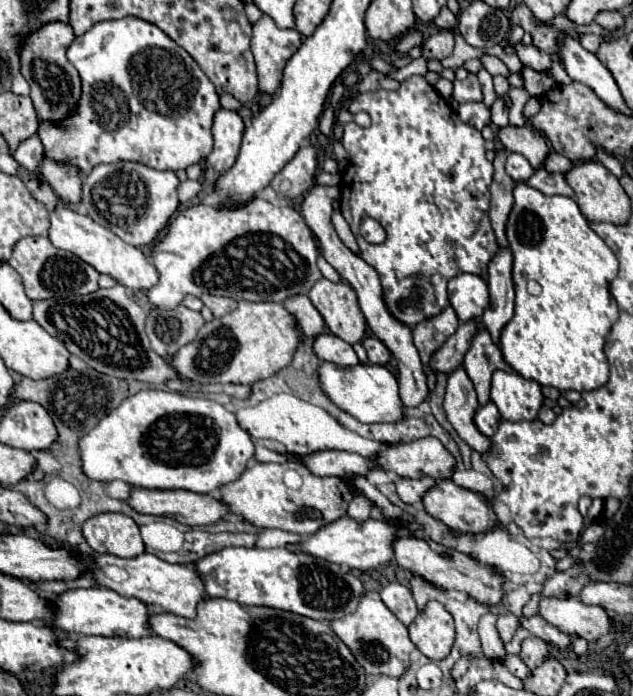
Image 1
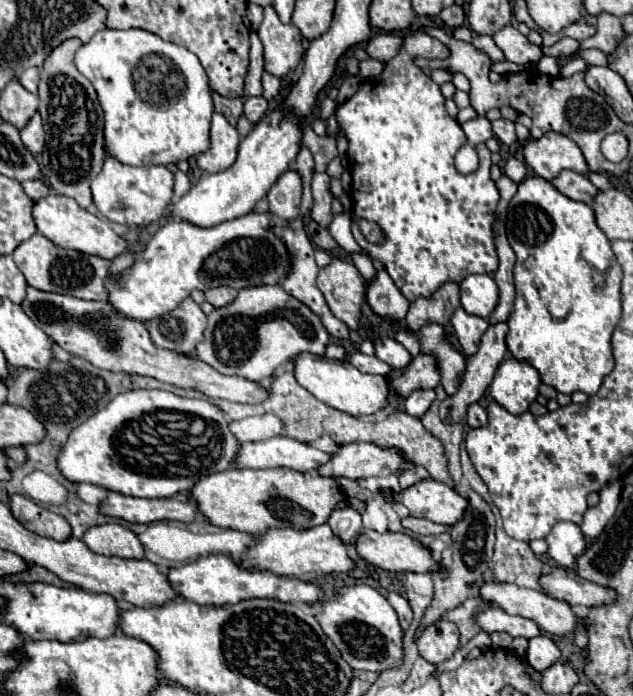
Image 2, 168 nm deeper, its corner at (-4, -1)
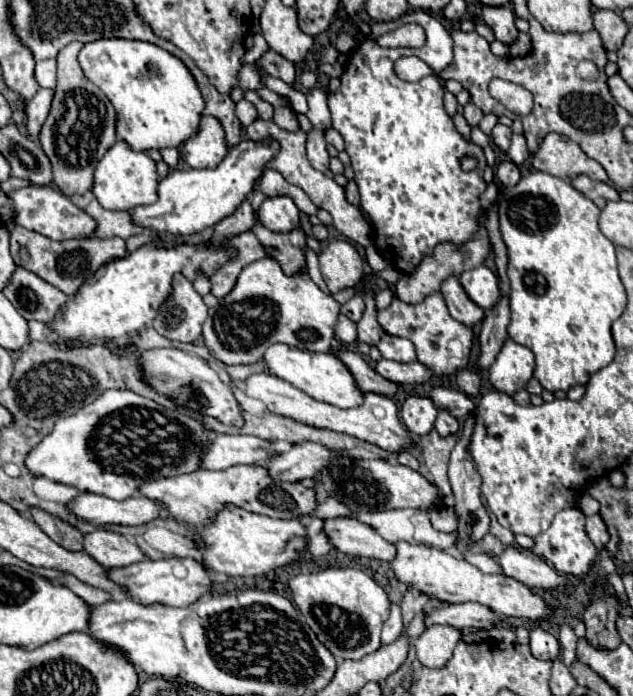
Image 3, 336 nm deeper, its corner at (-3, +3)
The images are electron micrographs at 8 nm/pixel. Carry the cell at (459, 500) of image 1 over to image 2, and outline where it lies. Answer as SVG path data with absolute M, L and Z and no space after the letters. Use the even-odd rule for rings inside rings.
M425 479L401 493L393 493L393 499L403 503L411 515L425 517L441 525L455 525L463 519L467 509L467 497L435 479Z

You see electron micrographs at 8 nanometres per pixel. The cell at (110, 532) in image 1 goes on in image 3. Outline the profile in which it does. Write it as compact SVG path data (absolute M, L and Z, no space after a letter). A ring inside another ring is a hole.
M96 529L84 537L84 551L104 567L128 567L132 563L144 561L144 553L138 545L126 541L122 535Z

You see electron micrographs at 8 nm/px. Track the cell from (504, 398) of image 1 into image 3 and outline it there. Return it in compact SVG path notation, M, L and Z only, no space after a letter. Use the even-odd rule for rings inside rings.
M506 339L504 347L496 355L496 361L488 369L488 379L496 391L514 395L526 387L526 383L532 379L532 373L534 353L528 347Z

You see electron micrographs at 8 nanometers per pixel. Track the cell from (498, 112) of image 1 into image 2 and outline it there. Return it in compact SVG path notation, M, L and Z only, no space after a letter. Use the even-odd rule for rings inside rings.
M495 119L493 121L493 133L495 137L505 143L505 145L511 145L517 141L517 135L515 135L515 123L509 121L509 119Z

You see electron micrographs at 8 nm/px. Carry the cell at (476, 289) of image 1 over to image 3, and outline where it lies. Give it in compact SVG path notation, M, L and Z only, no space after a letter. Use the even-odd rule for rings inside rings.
M480 265L476 269L470 269L470 271L464 271L460 275L460 283L462 287L466 289L468 297L480 305L482 309L492 309L498 299L500 299L500 287L498 287L498 277L496 273L486 267L486 265Z

